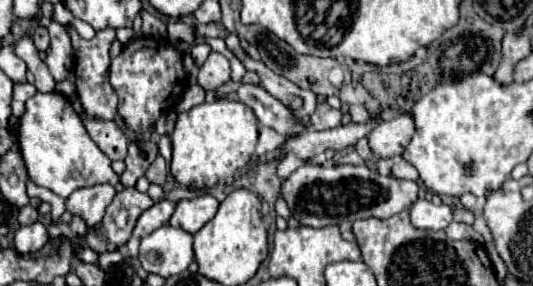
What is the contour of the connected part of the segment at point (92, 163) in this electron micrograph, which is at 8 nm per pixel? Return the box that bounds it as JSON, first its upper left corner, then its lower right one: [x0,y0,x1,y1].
[16,91,120,199]

